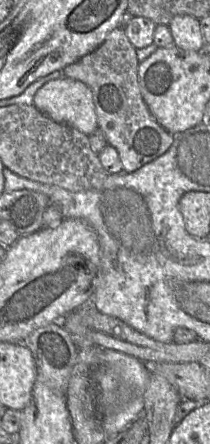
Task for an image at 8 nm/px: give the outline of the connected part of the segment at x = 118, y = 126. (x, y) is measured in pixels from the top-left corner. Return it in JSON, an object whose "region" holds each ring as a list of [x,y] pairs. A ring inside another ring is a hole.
{"region":[[[123,27],[113,29],[91,53],[62,69],[64,77],[81,81],[92,93],[98,127],[119,155],[123,171],[132,173],[163,155],[172,145],[174,134],[164,129],[149,111],[138,80],[139,61]]]}

